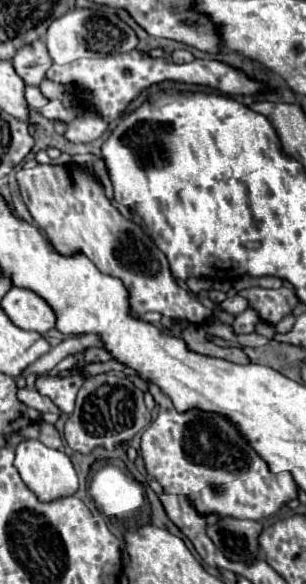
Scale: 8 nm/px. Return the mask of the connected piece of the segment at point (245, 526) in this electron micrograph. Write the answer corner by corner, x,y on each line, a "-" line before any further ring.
223,518
217,524
207,528
209,538
213,544
229,558
231,562
245,562
251,564
259,558
261,546
259,546
259,534
263,526
255,520
235,520
235,518

